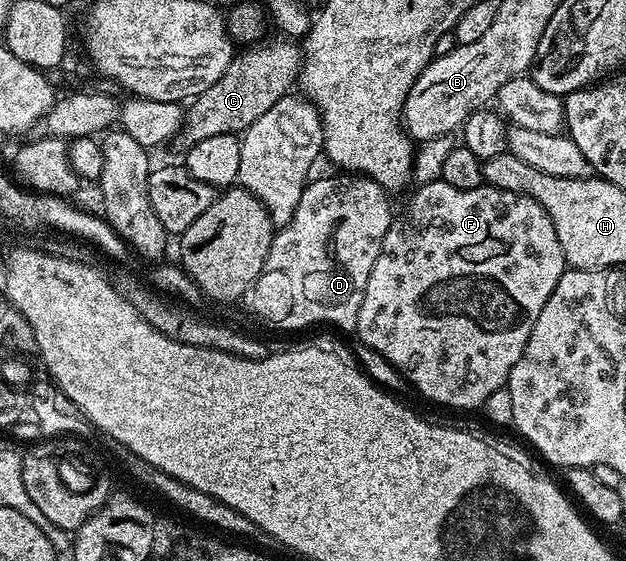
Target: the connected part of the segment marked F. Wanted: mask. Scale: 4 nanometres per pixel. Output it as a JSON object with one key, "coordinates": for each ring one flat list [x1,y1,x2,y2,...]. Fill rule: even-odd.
{"coordinates":[[435,179,420,186,411,195,399,221,398,218,391,220,390,230,388,235,384,235,384,243,376,259,376,267,372,267,372,275,368,275,364,303,360,303,356,336,372,352,379,353,400,376,407,377,428,400,435,401,438,405,447,405,450,409,474,409,477,405,479,408,485,406,492,391,503,388,509,382,512,367,516,367,516,359,520,359,528,343,528,335,532,335,532,327,536,327,536,319,540,319,540,311,544,311,544,303,548,303,548,295,556,291,556,283,560,283,560,275,567,268,556,227,552,227,548,211,544,211,544,207,536,203,536,199,532,199,527,193,504,191,485,183,475,189,461,189,452,187,452,183,447,181]]}

